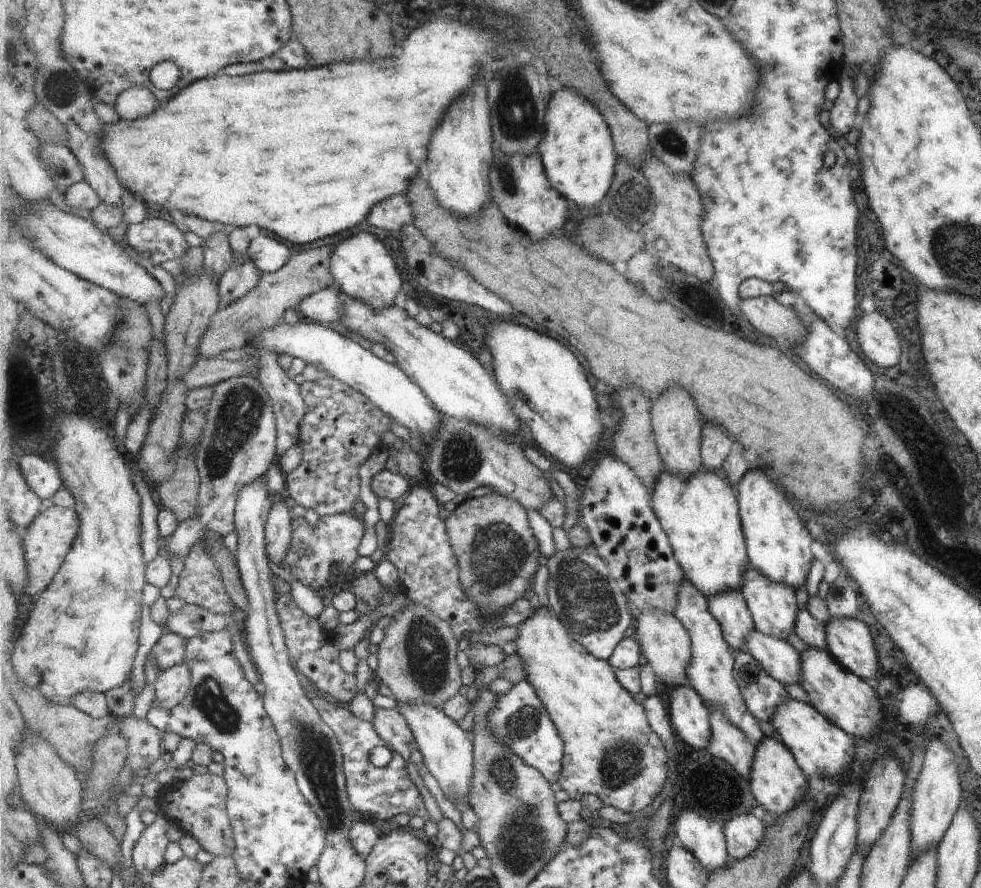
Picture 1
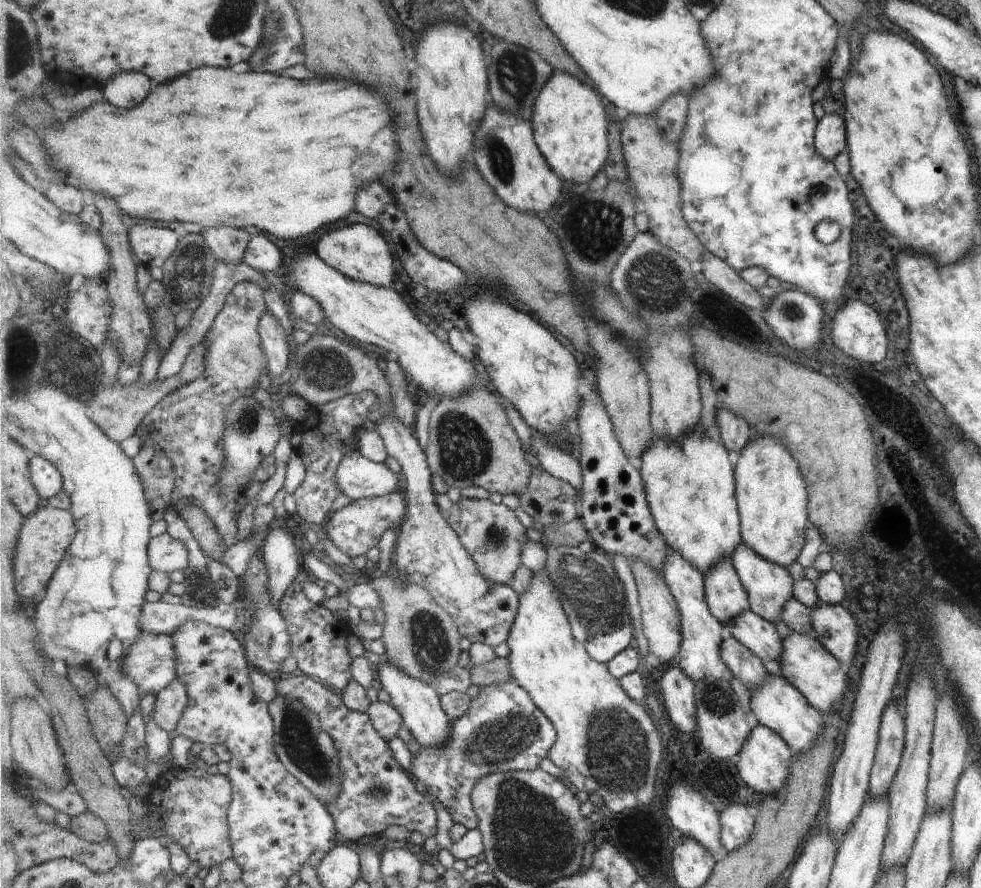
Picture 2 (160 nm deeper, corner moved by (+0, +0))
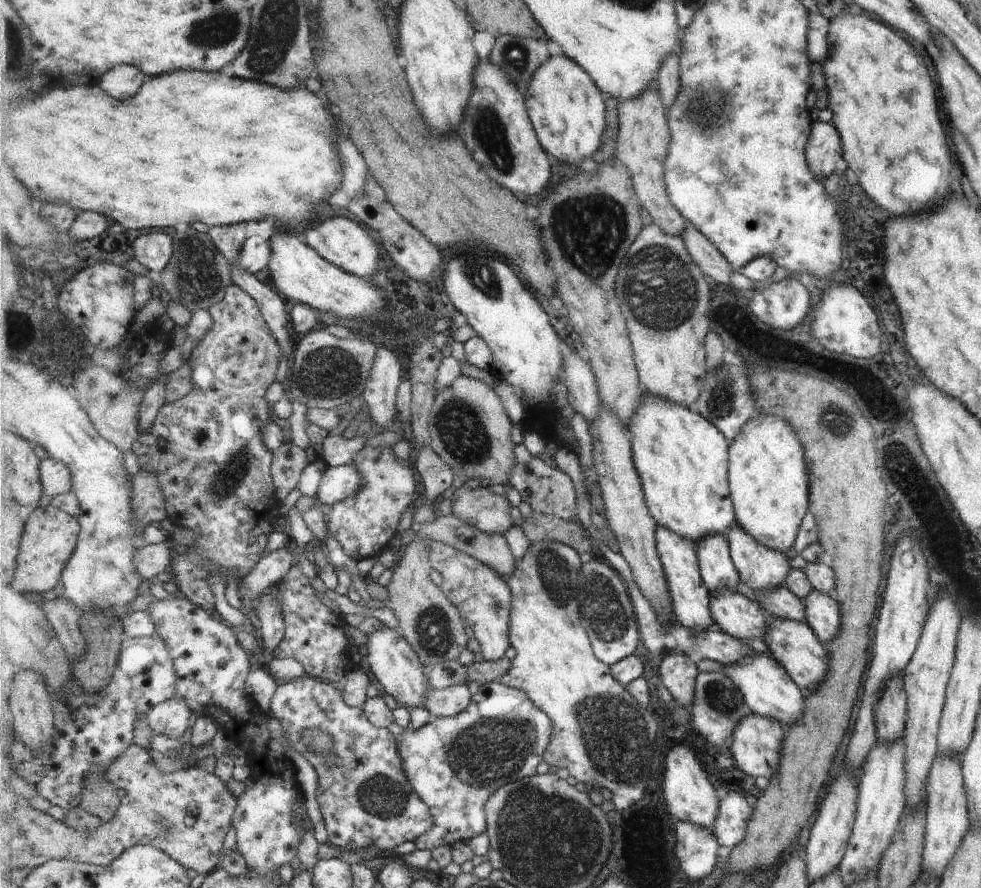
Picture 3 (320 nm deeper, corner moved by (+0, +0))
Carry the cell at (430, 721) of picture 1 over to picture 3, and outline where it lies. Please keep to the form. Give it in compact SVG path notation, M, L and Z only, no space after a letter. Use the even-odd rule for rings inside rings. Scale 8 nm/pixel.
M381 628L368 635L368 663L377 681L393 696L397 703L405 708L421 708L427 710L427 698L431 694L431 685L426 676L425 667L419 660L411 642L407 642L396 629Z

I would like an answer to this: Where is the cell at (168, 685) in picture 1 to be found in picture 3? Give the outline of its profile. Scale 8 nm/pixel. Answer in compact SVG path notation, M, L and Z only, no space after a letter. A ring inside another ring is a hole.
M180 695L151 708L146 716L147 723L154 733L177 741L185 736L189 728L192 728L194 719L191 708Z

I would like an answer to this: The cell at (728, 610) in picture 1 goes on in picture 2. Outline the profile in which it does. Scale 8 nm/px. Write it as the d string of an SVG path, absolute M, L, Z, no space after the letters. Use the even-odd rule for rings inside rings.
M722 559L711 567L705 578L706 602L723 626L750 611L750 594L730 559Z

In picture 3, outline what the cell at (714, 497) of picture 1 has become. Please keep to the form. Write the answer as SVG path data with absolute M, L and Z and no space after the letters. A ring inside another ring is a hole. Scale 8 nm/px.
M649 393L643 396L643 404L639 406L638 414L631 420L627 431L634 449L635 467L642 478L647 508L658 526L665 526L683 540L691 540L696 545L707 536L726 537L738 522L738 516L730 490L731 442L722 431L700 413Z

